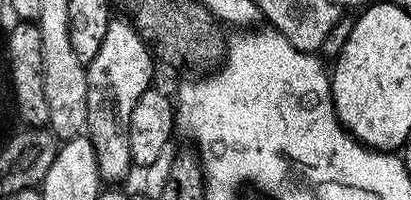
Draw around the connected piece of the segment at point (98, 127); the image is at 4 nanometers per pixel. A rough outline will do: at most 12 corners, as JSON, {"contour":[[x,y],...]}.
{"contour":[[113,17],[87,63],[86,137],[100,181],[133,169],[130,115],[153,52]]}

